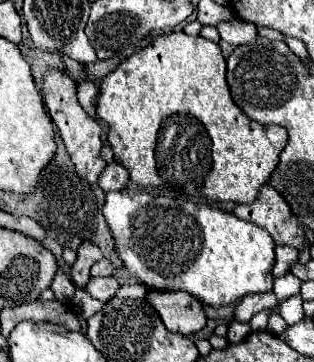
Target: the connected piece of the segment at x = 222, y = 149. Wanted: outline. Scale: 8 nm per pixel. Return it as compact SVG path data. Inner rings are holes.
M169 32L169 34L157 36L149 46L145 46L139 52L131 54L111 74L107 74L101 80L99 100L97 100L97 114L99 114L101 120L105 120L109 124L109 134L107 136L109 136L111 150L115 154L115 162L119 162L121 166L125 166L129 170L129 176L135 184L149 186L149 188L167 188L175 194L183 194L183 196L189 196L193 200L207 200L207 202L249 204L249 202L257 200L257 194L259 194L261 186L265 186L269 182L269 176L277 168L281 150L287 146L289 136L287 136L287 130L283 126L265 126L265 124L259 124L259 122L253 122L251 118L247 118L245 112L233 102L233 98L229 94L225 72L227 72L225 58L223 58L223 54L221 54L221 50L215 42L209 42L201 36L189 36L185 32Z

